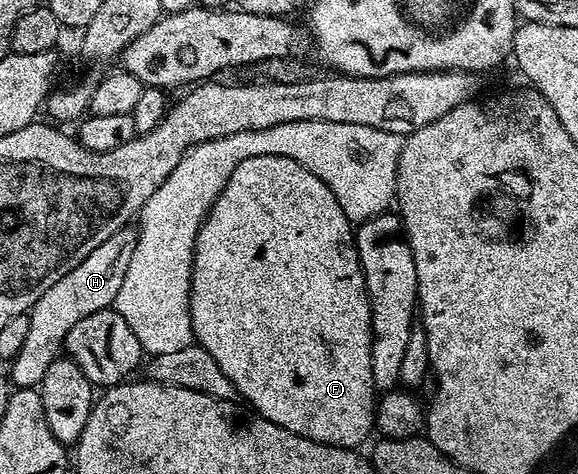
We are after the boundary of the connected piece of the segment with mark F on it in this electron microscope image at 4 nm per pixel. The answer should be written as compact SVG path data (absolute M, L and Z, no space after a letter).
M266 154L258 158L246 158L230 174L226 186L208 212L208 217L196 232L196 245L192 248L192 289L190 290L190 322L195 343L202 345L218 362L222 374L230 378L236 387L236 395L251 411L258 412L262 418L302 434L319 444L329 444L335 448L359 449L360 443L374 432L374 421L377 419L378 389L370 370L370 350L372 349L372 311L368 301L368 291L364 275L360 269L360 259L356 249L356 234L352 221L342 214L338 198L318 178L310 174L294 158Z

